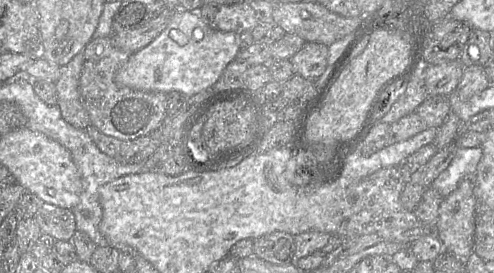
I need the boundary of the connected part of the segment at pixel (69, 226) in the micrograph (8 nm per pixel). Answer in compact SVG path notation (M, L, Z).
M42 202L33 218L41 233L48 234L55 240L71 241L76 231L75 217L70 209Z

